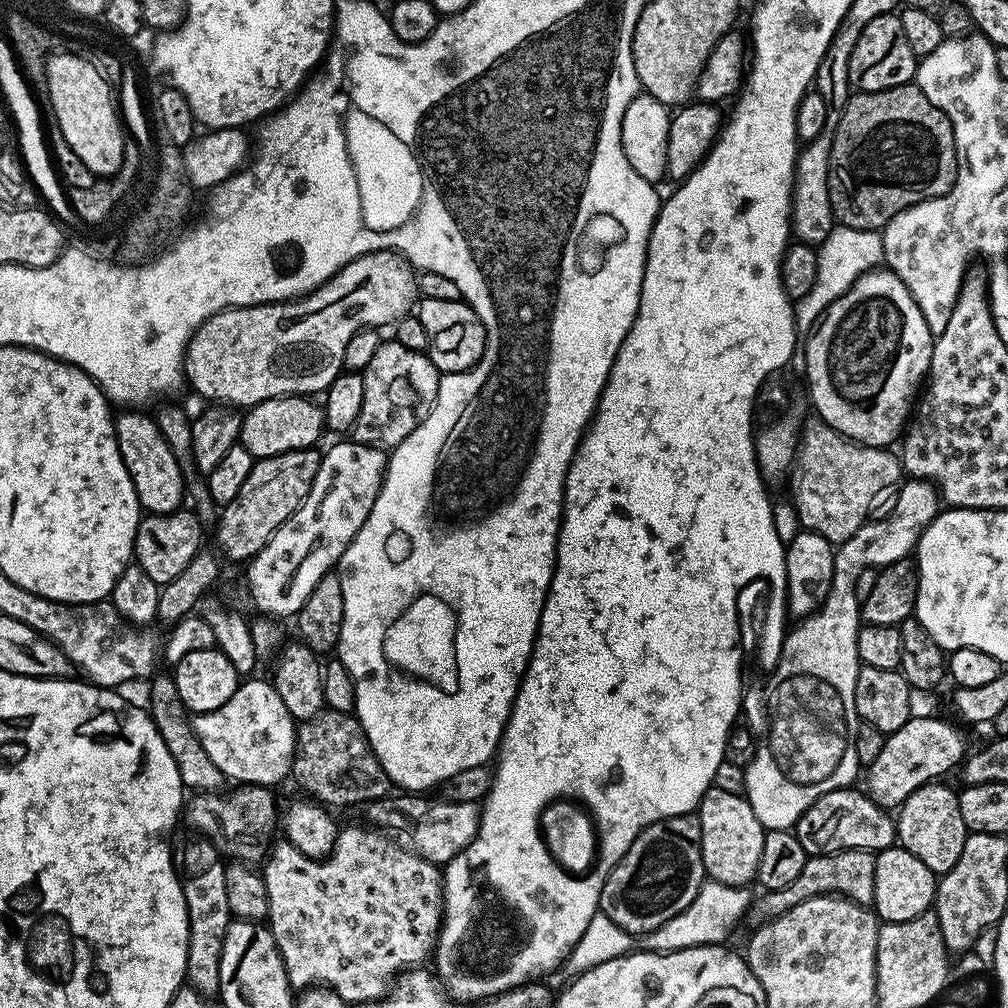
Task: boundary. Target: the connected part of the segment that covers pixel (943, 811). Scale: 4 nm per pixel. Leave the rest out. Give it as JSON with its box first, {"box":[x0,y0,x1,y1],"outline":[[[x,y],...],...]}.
{"box":[895,782,969,873],"outline":[[[929,782],[914,790],[914,794],[900,805],[895,821],[899,847],[914,854],[914,858],[923,862],[931,872],[946,873],[954,862],[958,862],[969,830],[962,822],[959,795],[955,791],[952,793],[944,782]]]}

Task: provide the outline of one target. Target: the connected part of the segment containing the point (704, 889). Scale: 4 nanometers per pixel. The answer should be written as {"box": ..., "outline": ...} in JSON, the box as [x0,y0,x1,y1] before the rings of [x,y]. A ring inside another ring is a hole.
{"box":[547,879,754,986],"outline":[[[705,879],[694,902],[690,902],[690,906],[682,910],[682,914],[674,914],[670,922],[649,932],[637,932],[635,935],[610,922],[610,918],[606,918],[606,914],[598,910],[594,918],[590,918],[590,926],[586,926],[582,938],[578,938],[568,957],[560,961],[556,971],[548,973],[547,983],[560,986],[571,982],[586,970],[594,970],[594,966],[602,966],[602,962],[610,962],[614,958],[625,956],[627,952],[677,952],[683,948],[707,944],[723,945],[727,941],[724,939],[739,926],[740,919],[749,915],[754,903],[752,890],[748,886],[730,886],[717,880]]]}

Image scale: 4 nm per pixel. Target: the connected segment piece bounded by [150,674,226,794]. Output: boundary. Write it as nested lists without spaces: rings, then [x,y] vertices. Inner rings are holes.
[[[157,674],[151,677],[150,681],[152,684],[150,715],[166,742],[166,750],[170,750],[170,754],[178,766],[178,774],[185,789],[197,788],[195,791],[200,794],[219,793],[223,789],[220,787],[226,784],[226,777],[222,770],[211,761],[210,755],[206,754],[206,750],[203,749],[202,742],[196,737],[195,730],[190,723],[189,713],[183,702],[180,701],[175,679],[171,675]]]

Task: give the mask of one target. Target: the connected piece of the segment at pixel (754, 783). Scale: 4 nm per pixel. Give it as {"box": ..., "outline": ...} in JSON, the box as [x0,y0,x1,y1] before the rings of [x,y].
{"box":[744,710,862,832],"outline":[[[850,710],[848,714],[850,718],[850,748],[846,750],[848,754],[844,756],[844,760],[840,760],[840,764],[836,762],[834,768],[830,770],[830,774],[819,778],[809,778],[807,782],[796,780],[796,778],[788,778],[784,770],[778,770],[778,754],[774,750],[774,744],[767,739],[757,747],[756,757],[748,763],[748,767],[744,769],[744,799],[750,802],[750,806],[754,810],[754,814],[758,818],[758,822],[764,829],[769,832],[774,830],[782,830],[787,832],[795,829],[796,823],[802,818],[802,814],[806,814],[806,810],[810,810],[810,806],[814,806],[814,802],[822,794],[832,792],[836,788],[847,788],[855,785],[857,782],[856,775],[861,775],[862,765],[858,758],[858,750],[854,750],[854,738],[857,730],[860,729],[861,719],[856,715],[856,710]]]}

